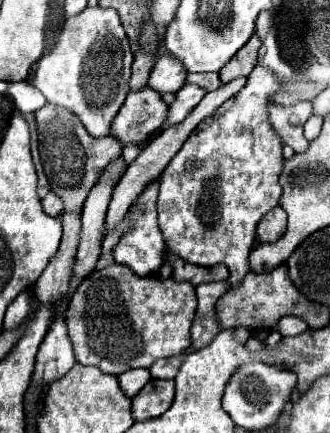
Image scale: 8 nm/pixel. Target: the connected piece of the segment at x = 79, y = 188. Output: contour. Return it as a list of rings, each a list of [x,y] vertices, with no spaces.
[[[46,104],[42,110],[38,110],[36,120],[38,120],[38,132],[40,132],[40,156],[42,156],[44,172],[50,180],[52,192],[62,198],[64,212],[80,214],[84,200],[88,198],[96,180],[102,176],[104,168],[110,162],[114,162],[118,156],[122,156],[122,146],[112,136],[92,138],[74,114],[54,104]]]

